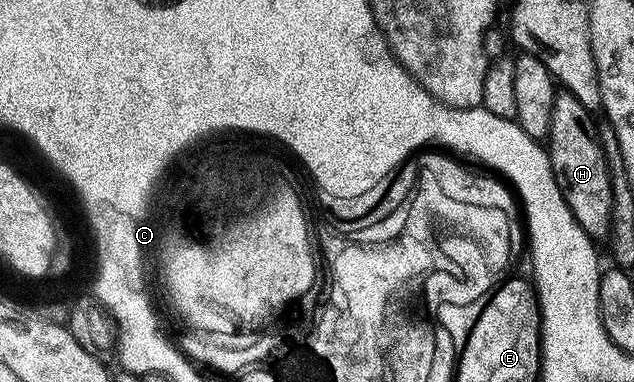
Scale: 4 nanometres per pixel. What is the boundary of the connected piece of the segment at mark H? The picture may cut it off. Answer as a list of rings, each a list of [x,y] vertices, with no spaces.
[[[565,90],[559,91],[551,109],[546,149],[555,182],[566,200],[567,207],[589,237],[599,240],[602,236],[607,237],[611,231],[612,205],[615,198],[612,195],[608,160],[599,140],[596,122],[592,118],[593,113],[577,97]]]

